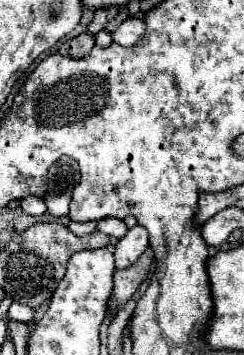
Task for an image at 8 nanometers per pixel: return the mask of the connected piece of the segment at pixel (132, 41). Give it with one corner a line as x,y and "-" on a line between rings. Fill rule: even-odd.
134,17
134,19
126,19
114,33
112,33
112,39
122,45
122,47
132,47
136,45
146,33
146,21
140,19
140,17

